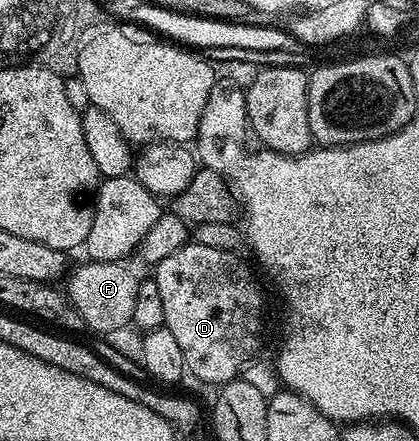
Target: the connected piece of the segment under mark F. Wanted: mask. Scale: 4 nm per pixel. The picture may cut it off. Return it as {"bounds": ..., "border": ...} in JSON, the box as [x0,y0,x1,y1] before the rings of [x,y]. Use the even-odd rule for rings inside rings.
{"bounds":[65,259,140,334],"border":[[[88,259],[87,264],[79,264],[70,269],[66,277],[65,295],[72,306],[81,314],[84,325],[95,332],[110,334],[113,330],[131,324],[133,306],[137,302],[140,277],[134,276],[123,262],[101,262]]]}

